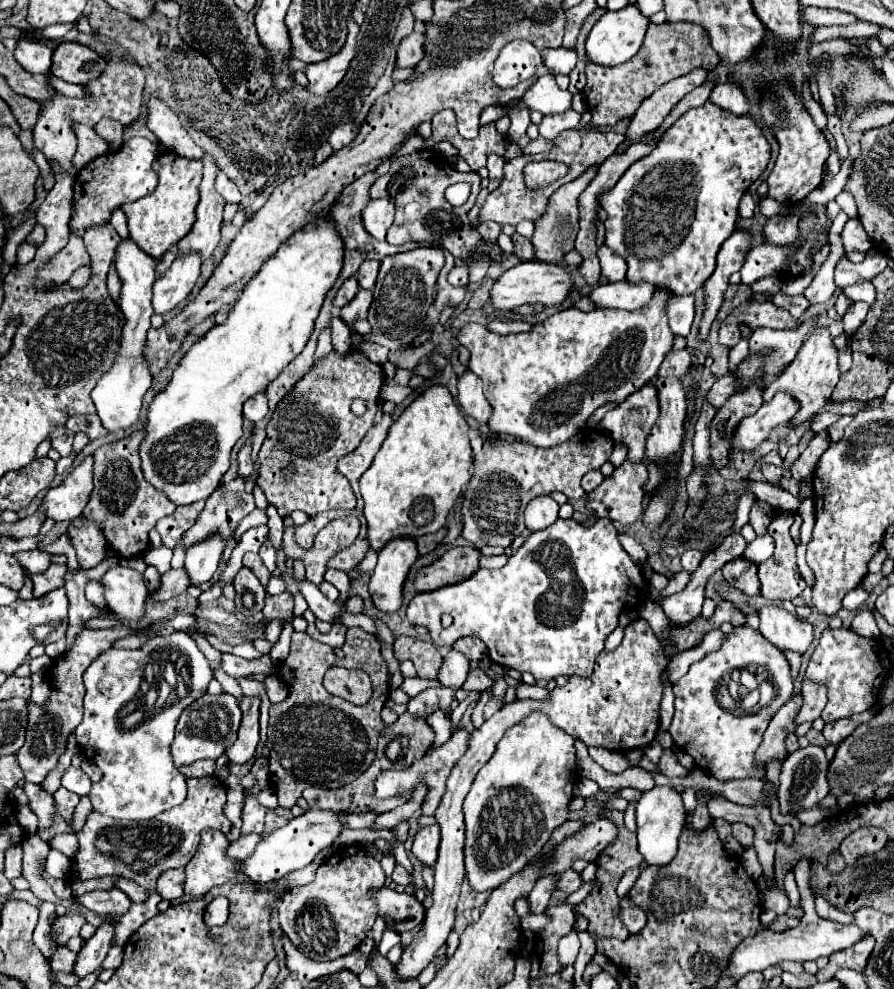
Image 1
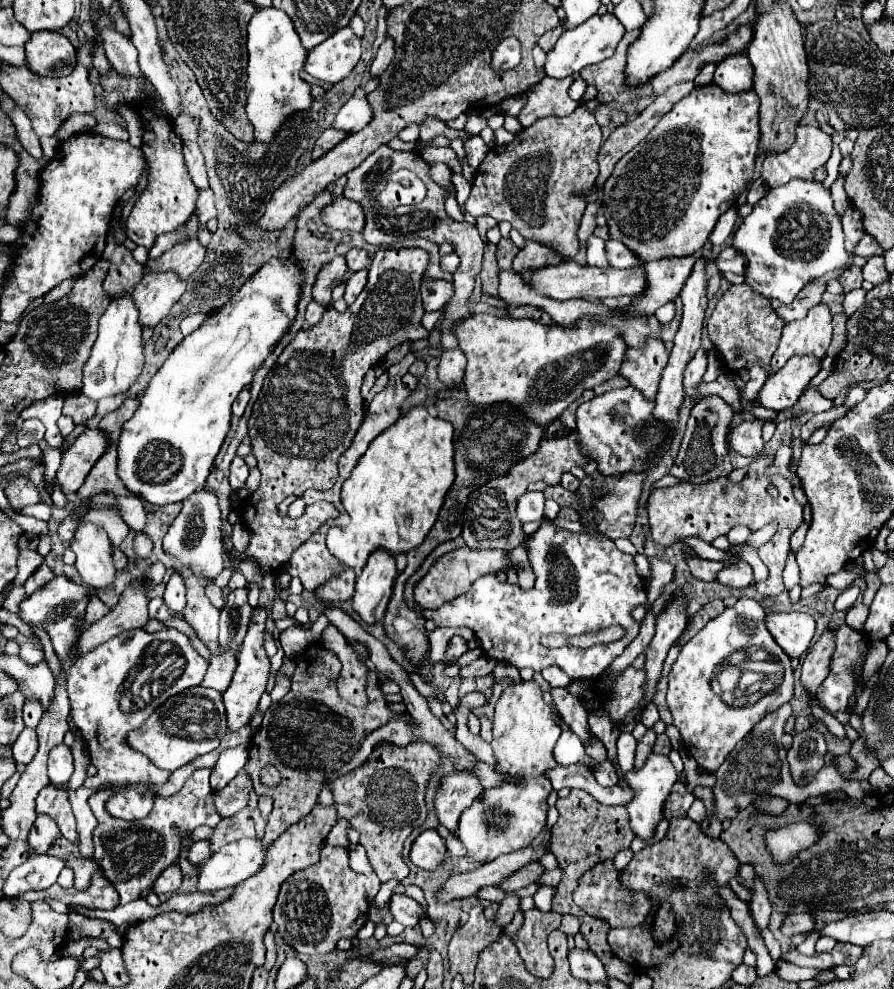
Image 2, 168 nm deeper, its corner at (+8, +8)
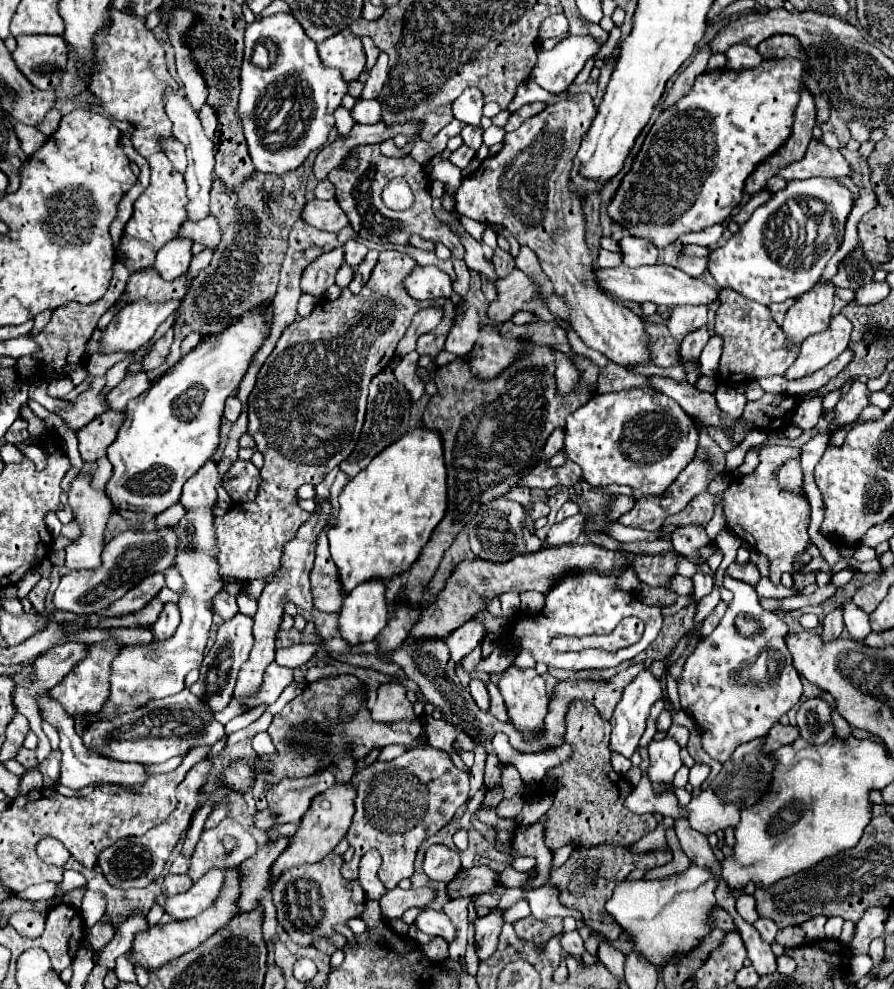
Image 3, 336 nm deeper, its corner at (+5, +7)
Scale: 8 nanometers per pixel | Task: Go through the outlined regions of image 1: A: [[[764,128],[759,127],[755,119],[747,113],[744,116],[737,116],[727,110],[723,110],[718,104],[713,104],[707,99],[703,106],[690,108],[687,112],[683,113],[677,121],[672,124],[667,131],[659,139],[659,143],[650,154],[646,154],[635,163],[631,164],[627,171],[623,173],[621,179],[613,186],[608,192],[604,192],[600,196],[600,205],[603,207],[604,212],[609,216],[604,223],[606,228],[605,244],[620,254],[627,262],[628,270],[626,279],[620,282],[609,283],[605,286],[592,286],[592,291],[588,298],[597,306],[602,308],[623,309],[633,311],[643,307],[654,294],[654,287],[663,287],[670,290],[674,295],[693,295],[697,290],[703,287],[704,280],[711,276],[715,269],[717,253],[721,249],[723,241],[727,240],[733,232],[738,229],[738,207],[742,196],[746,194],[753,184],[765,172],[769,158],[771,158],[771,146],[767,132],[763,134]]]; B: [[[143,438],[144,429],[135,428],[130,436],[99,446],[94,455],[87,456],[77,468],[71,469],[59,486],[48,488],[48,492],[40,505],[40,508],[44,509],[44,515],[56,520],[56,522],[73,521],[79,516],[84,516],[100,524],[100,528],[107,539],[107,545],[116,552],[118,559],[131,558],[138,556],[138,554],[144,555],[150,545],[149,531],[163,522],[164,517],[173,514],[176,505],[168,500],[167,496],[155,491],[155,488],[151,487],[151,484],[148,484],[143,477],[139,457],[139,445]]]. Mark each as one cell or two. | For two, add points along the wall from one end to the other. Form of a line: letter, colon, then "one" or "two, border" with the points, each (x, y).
A: two, border (626, 279), (631, 281), (648, 281), (653, 287)
B: two, border (94, 455), (92, 467), (93, 486), (88, 502), (81, 512), (82, 515)

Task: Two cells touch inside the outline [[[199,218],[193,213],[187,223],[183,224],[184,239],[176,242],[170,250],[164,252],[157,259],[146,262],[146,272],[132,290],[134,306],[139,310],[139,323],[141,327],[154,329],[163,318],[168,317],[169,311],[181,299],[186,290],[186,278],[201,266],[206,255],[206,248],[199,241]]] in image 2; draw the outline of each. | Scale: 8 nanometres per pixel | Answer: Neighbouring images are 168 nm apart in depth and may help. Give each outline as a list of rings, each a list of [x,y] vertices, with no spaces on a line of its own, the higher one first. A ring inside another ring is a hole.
[[[193,213],[187,223],[183,224],[184,239],[176,242],[159,258],[148,260],[146,271],[175,271],[180,279],[190,278],[206,255],[206,248],[199,241],[199,229],[199,218]]]
[[[146,271],[132,290],[141,327],[154,329],[168,317],[171,308],[185,293],[186,284],[186,279],[180,279],[175,271]]]

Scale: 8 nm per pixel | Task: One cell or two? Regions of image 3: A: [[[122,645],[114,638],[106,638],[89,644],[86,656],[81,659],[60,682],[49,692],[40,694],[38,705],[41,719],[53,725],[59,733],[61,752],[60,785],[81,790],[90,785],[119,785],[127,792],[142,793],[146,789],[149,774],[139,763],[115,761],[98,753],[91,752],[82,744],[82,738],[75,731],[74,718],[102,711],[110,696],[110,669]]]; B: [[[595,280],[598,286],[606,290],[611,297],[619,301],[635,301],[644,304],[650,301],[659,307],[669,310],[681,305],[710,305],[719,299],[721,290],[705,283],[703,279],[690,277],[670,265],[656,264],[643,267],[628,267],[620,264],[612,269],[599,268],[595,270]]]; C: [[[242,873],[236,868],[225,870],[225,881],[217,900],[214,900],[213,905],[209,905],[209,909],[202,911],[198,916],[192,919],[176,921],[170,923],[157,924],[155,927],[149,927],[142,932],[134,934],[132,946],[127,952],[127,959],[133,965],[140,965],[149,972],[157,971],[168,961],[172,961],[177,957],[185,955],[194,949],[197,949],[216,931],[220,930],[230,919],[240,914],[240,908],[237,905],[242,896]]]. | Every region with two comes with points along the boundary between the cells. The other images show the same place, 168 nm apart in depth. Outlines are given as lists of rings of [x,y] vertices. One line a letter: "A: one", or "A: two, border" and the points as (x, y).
A: two, border (49, 692), (48, 694), (73, 718)
B: one
C: one

